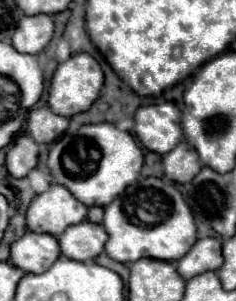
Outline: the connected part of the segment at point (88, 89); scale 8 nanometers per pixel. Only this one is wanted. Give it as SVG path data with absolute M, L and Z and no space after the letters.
M76 53L68 61L64 61L56 67L52 83L50 83L50 91L48 91L48 105L56 115L72 117L76 113L90 109L90 105L96 101L102 85L104 85L104 73L102 73L100 65L96 63L96 59L88 53Z

